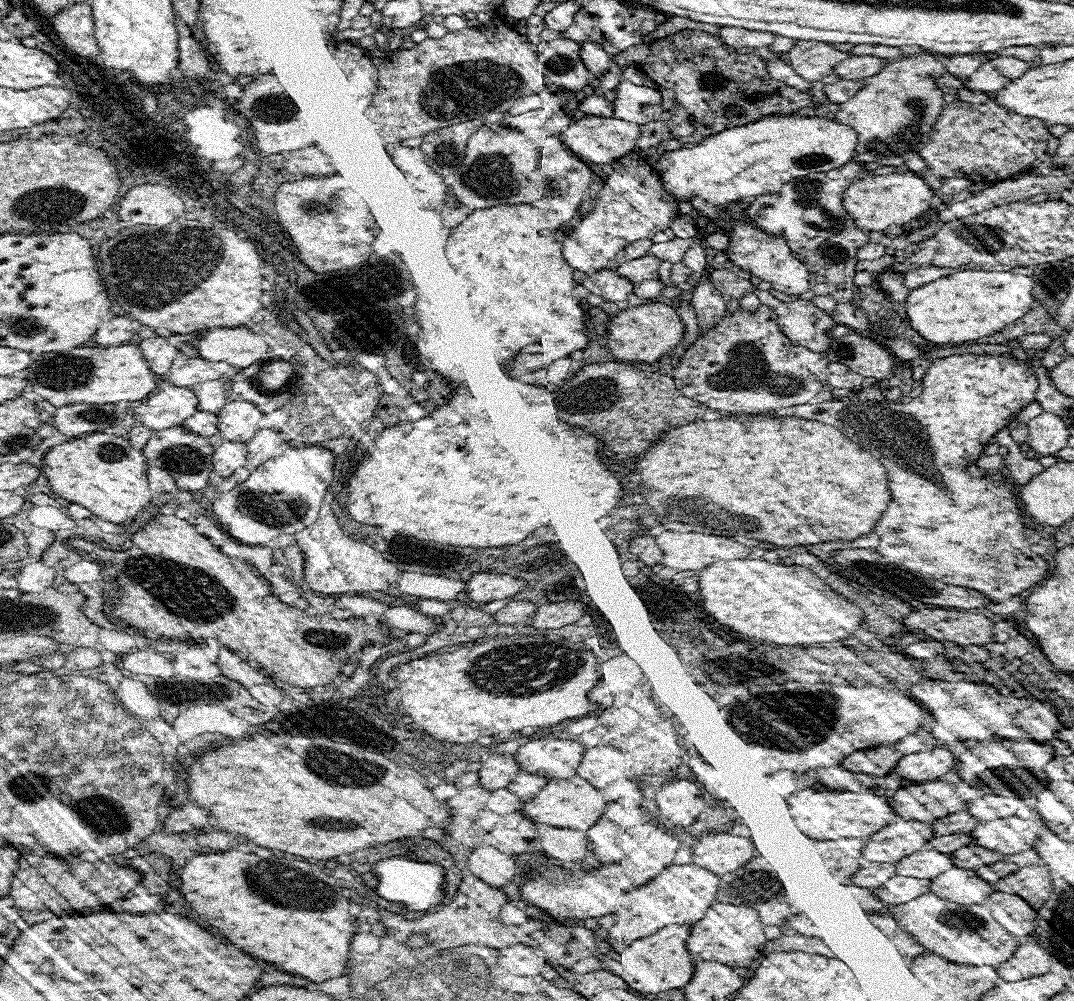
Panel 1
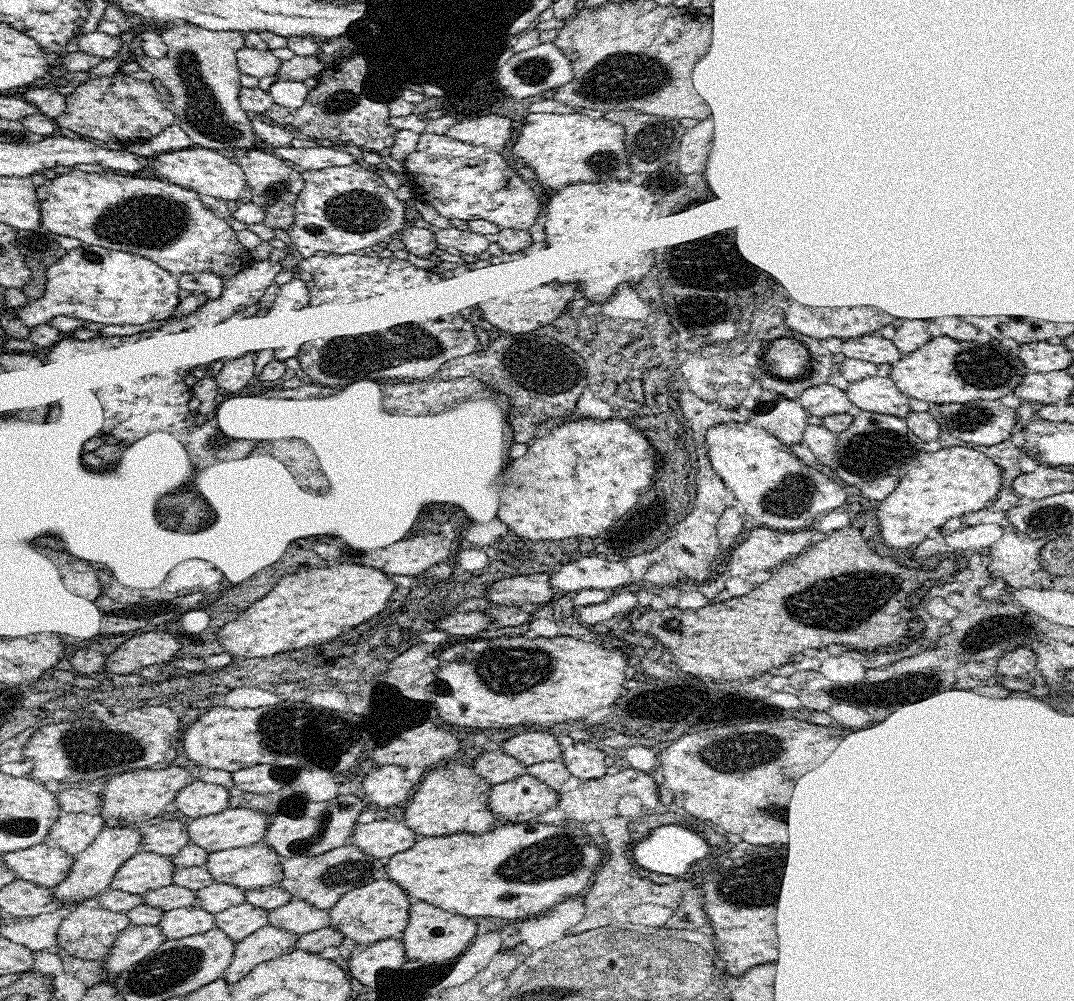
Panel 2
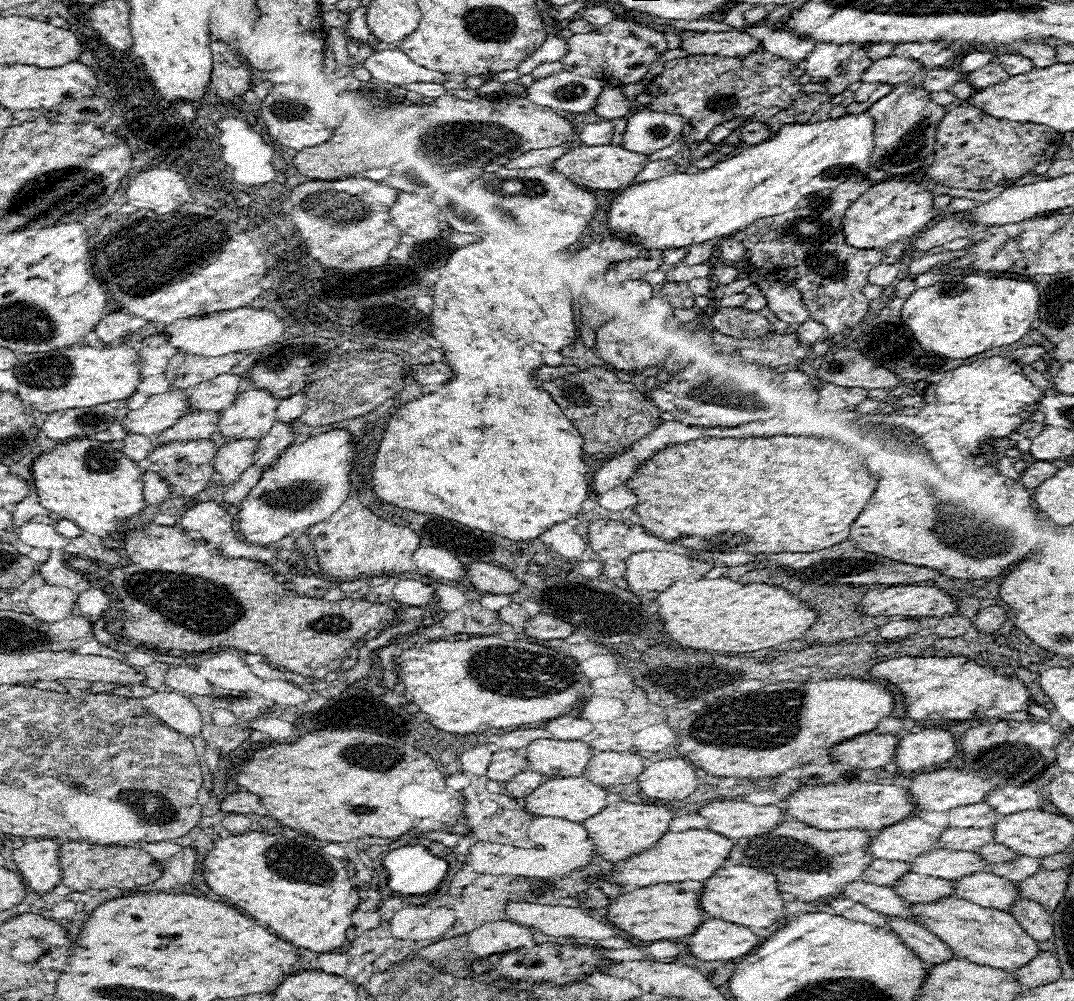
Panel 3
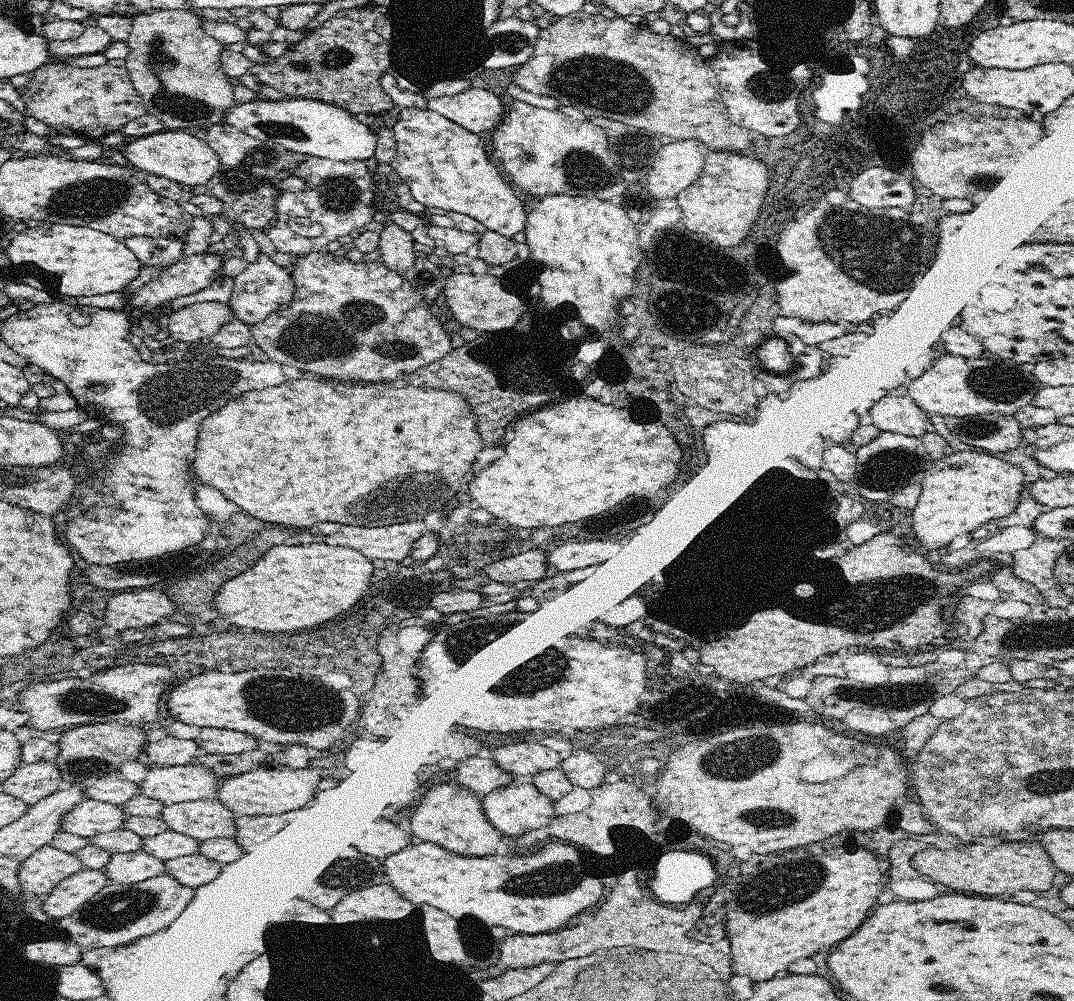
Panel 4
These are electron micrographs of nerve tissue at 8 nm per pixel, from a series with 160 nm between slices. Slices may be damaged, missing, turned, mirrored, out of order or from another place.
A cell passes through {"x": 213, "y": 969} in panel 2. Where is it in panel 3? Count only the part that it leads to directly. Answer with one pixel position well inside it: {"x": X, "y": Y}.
{"x": 989, "y": 938}

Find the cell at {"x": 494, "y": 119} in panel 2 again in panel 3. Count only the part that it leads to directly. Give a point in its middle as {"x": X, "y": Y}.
{"x": 604, "y": 168}

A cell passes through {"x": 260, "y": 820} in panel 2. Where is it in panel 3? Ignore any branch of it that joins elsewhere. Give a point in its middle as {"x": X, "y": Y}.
{"x": 937, "y": 791}

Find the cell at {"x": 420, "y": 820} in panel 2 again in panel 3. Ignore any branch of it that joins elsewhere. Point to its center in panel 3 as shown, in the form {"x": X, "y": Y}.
{"x": 621, "y": 829}

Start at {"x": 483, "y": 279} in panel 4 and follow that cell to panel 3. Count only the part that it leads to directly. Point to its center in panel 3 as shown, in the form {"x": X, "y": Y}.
{"x": 635, "y": 341}

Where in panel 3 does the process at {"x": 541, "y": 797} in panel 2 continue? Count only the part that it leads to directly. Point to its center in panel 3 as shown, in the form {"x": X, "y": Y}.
{"x": 574, "y": 799}

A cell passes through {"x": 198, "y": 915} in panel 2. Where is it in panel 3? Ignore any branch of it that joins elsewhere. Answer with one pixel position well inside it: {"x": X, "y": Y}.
{"x": 987, "y": 891}

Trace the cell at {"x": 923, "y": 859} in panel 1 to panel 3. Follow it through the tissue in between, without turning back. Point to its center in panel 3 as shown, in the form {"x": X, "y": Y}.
{"x": 937, "y": 862}

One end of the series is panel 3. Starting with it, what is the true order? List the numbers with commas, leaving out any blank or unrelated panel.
3, 1, 4, 2

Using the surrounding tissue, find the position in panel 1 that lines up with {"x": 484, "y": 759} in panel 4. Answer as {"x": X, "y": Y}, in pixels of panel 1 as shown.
{"x": 579, "y": 748}

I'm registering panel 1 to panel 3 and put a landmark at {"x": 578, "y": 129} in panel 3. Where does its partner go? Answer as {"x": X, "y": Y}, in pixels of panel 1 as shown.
{"x": 571, "y": 103}

